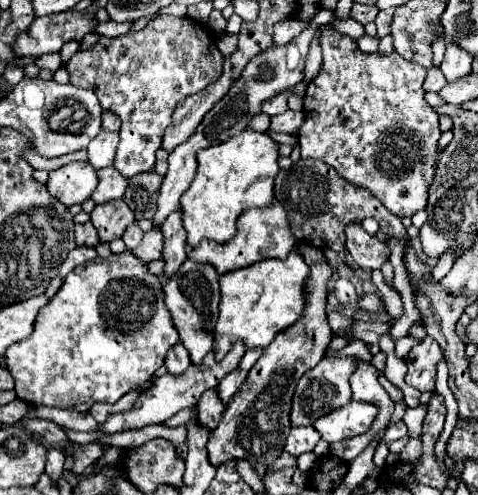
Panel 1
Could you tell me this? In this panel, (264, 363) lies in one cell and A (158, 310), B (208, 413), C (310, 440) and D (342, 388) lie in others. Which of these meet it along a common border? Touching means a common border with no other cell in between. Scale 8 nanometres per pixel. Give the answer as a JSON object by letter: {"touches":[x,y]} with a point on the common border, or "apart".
{"A":"apart","B":{"touches":[220,418]},"C":{"touches":[286,438]},"D":{"touches":[295,391]}}

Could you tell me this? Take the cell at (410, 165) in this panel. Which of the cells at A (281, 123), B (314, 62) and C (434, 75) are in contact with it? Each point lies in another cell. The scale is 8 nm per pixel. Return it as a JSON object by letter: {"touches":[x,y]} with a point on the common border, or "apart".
{"A":{"touches":[303,122]},"B":{"touches":[321,58]},"C":{"touches":[424,80]}}

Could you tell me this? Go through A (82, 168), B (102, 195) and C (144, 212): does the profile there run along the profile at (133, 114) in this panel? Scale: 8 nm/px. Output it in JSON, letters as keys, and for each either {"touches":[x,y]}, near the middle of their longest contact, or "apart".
{"A":"apart","B":{"touches":[120,172]},"C":{"touches":[141,172]}}

